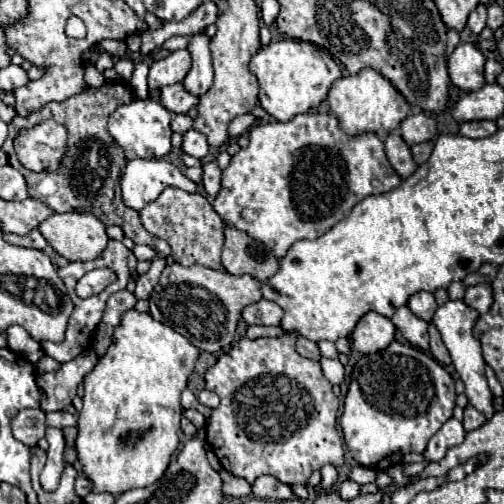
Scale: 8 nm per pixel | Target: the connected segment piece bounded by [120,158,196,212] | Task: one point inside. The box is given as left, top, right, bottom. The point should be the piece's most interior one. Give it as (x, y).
(143, 181)

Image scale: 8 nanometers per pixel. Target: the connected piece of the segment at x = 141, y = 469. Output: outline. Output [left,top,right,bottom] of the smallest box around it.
[76,308,198,494]

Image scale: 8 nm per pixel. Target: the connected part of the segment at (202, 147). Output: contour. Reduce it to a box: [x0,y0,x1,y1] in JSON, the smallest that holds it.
[182,130,208,158]

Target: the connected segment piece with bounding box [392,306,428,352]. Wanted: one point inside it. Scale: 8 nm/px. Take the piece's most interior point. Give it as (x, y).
(415, 330)

